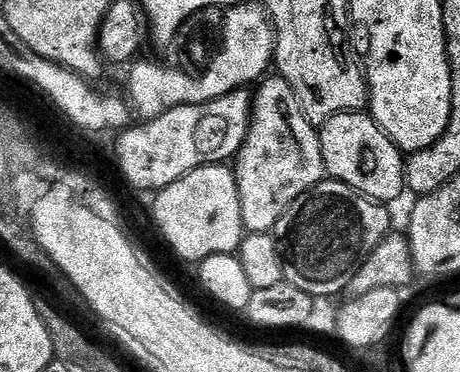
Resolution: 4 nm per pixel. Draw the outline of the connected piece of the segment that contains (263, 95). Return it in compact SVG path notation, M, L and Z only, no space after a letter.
M266 76L257 83L256 89L253 91L253 106L251 108L250 130L247 132L246 139L243 140L242 147L236 155L236 173L238 175L238 191L240 192L240 212L242 213L242 225L251 234L268 234L274 229L274 225L281 220L290 209L290 206L297 198L305 196L313 186L319 186L327 177L326 165L324 164L324 156L322 155L322 145L318 139L319 131L310 123L308 116L304 112L304 108L300 104L300 100L296 96L296 92L292 88L292 84L288 84L281 76Z

